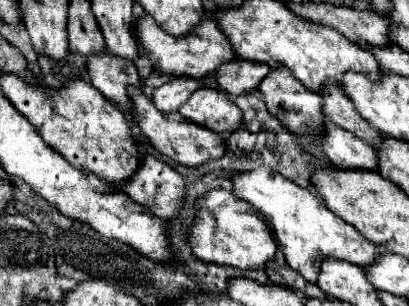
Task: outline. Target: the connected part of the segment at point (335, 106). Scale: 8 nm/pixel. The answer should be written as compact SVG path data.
M329 84L323 92L323 112L327 116L327 120L335 122L337 126L341 126L343 130L349 130L353 134L357 134L357 138L373 144L375 148L379 148L383 136L381 132L377 132L377 128L373 128L359 112L357 108L353 108L353 102L349 100L349 96L345 96L345 92L335 86Z

